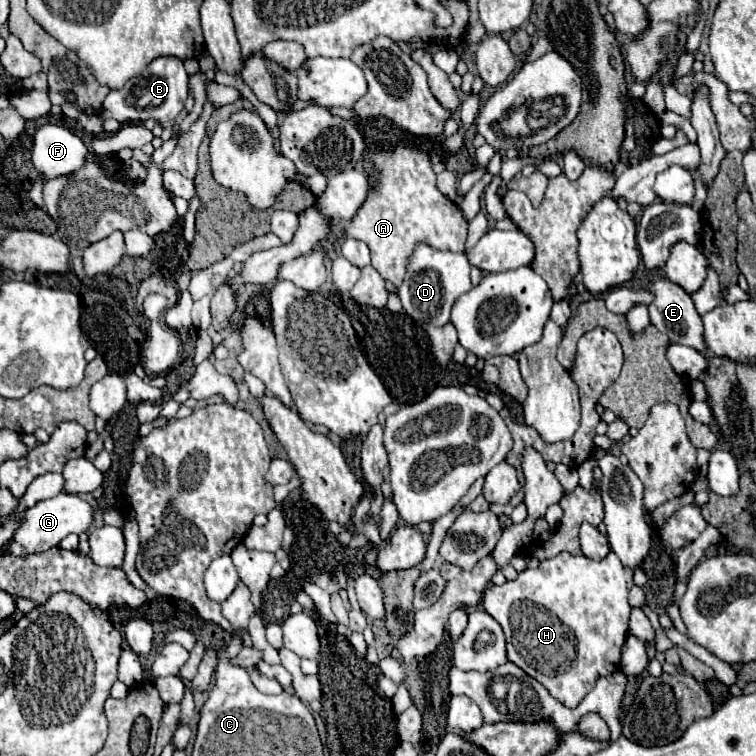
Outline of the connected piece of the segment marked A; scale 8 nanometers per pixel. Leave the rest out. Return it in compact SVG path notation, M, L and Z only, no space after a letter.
M404 145L404 149L376 151L372 161L380 169L382 179L378 185L370 185L370 195L350 221L346 233L348 237L360 239L370 247L372 265L384 279L388 279L394 287L402 283L408 255L420 241L436 249L464 251L468 225L456 203L446 199L436 189L436 175L432 171L430 157L424 151Z

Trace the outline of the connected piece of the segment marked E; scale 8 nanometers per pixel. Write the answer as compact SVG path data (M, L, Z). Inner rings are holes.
M668 279L652 281L650 289L656 295L656 299L648 307L652 325L658 331L662 331L672 343L688 345L688 347L692 347L692 349L696 349L700 353L706 353L706 345L704 345L704 323L702 323L700 313L696 313L696 305L694 305L692 297L682 287L678 287L676 283L670 283Z

